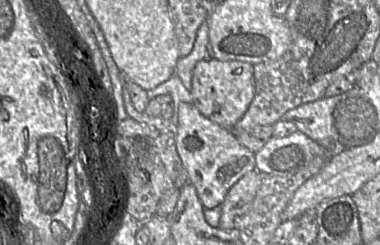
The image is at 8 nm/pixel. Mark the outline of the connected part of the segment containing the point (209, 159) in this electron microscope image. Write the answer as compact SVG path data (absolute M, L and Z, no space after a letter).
M192 103L174 105L172 120L176 151L204 209L220 206L229 189L245 174L255 170L255 153L244 147L231 129L225 129L203 116Z

